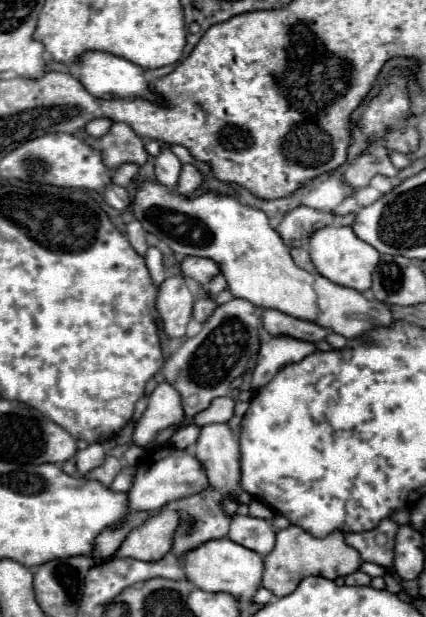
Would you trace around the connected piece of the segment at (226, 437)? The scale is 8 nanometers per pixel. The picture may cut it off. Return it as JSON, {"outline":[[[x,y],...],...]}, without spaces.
{"outline":[[[208,424],[208,426],[202,426],[202,432],[200,432],[200,438],[196,442],[196,458],[198,462],[202,464],[206,476],[208,476],[208,482],[212,486],[212,490],[216,490],[222,500],[220,500],[220,506],[222,510],[226,512],[226,516],[234,518],[236,516],[236,510],[238,510],[238,502],[234,500],[236,494],[240,492],[240,448],[238,448],[238,438],[236,434],[230,430],[228,424]]]}

